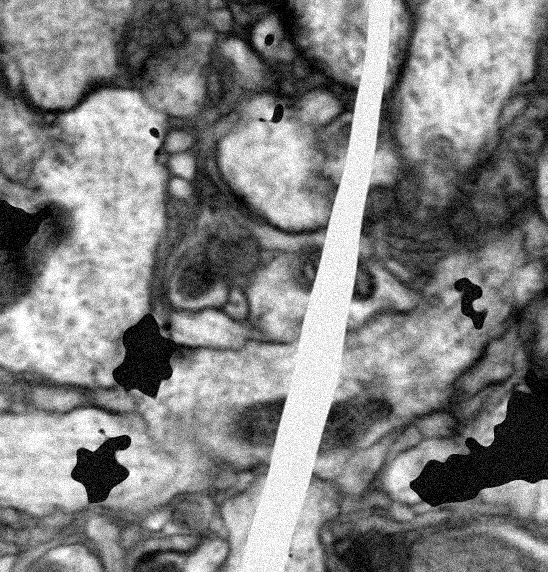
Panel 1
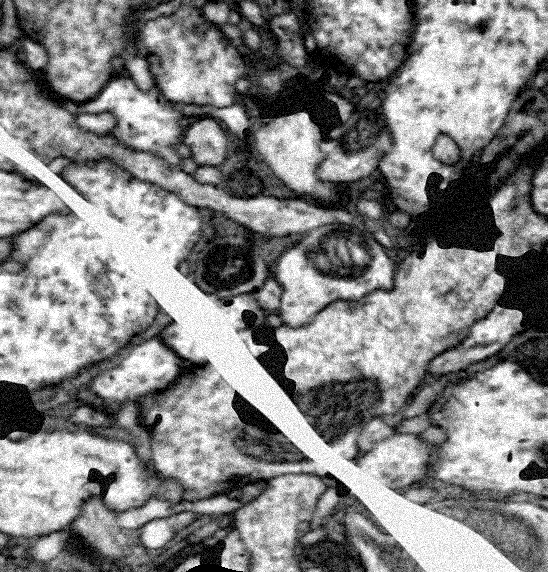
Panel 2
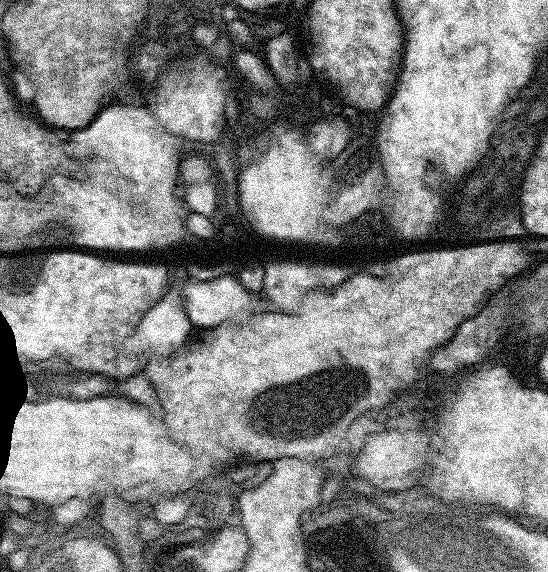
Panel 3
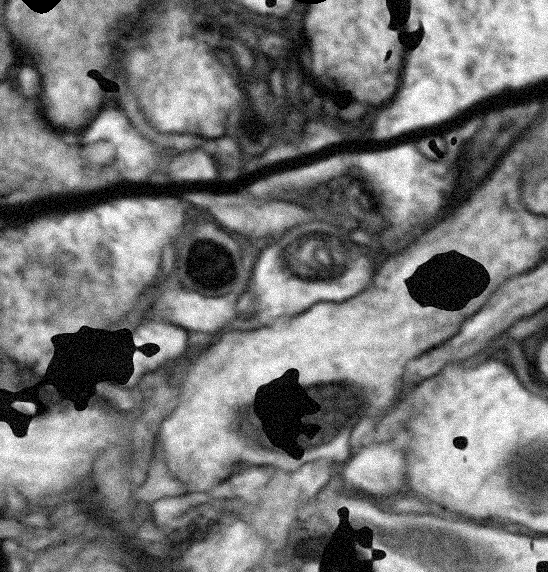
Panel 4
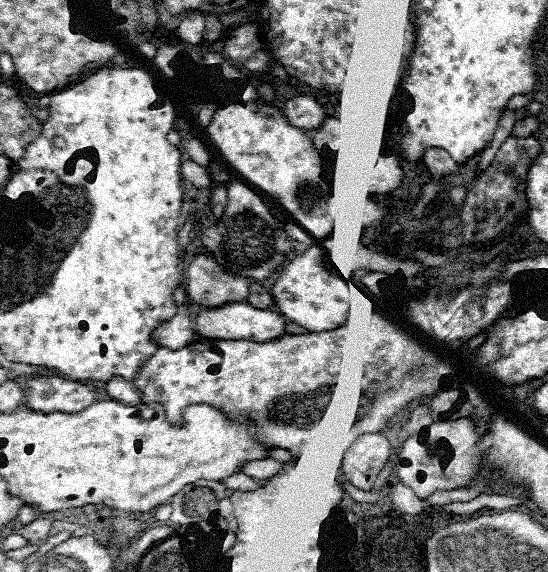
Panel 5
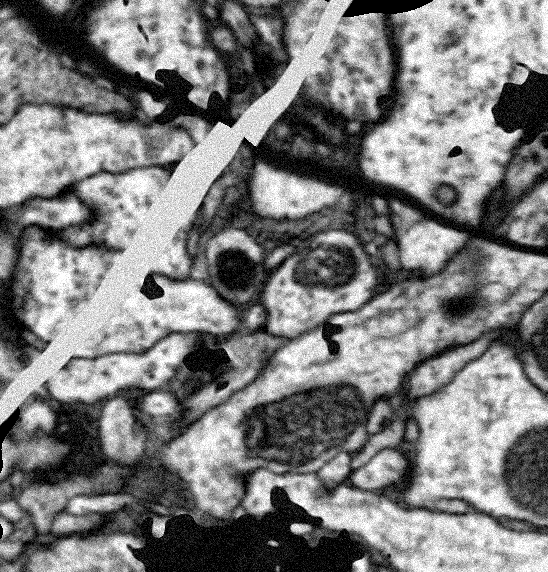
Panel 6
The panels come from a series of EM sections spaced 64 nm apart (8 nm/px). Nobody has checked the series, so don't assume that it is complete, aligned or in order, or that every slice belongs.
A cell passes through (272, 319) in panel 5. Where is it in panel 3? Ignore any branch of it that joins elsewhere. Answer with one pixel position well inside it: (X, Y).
(207, 305)

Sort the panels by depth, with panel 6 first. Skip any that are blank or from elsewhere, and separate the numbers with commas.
6, 4, 2, 3, 1, 5

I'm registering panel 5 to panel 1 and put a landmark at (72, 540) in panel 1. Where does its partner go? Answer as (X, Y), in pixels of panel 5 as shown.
(81, 532)

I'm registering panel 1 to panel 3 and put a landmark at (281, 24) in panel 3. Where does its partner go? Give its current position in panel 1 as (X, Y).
(266, 8)

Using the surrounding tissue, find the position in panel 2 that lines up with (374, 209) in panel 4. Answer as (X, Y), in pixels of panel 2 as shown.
(392, 210)

